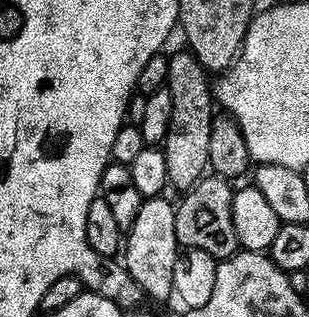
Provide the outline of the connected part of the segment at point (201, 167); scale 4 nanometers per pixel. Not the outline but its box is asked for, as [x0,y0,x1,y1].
[161,51,217,191]

